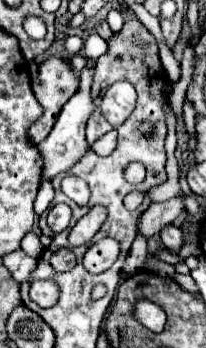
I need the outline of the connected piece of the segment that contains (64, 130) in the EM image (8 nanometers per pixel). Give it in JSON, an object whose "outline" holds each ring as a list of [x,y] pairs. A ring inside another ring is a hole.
{"outline":[[[89,63],[87,67],[81,69],[81,85],[79,85],[79,91],[65,103],[65,107],[61,109],[61,115],[51,131],[51,135],[41,141],[37,147],[43,155],[43,179],[53,179],[55,175],[71,169],[79,159],[81,155],[85,155],[85,125],[89,121],[89,115],[95,111],[95,105],[93,105],[93,97],[91,97],[91,83],[93,83],[93,75],[95,75],[95,65]]]}

